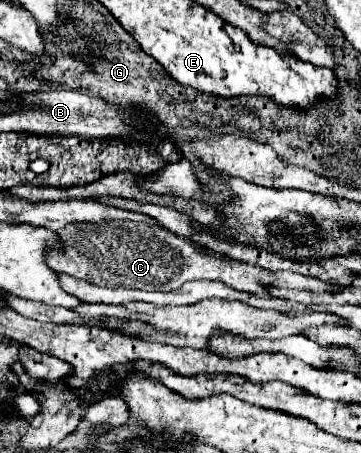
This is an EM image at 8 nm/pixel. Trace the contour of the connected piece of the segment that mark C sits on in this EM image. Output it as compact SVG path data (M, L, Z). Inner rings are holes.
M101 221L67 225L59 231L65 253L49 253L47 263L57 273L67 273L101 287L125 287L143 291L173 291L191 279L215 279L253 295L271 297L267 287L285 287L273 273L235 259L217 259L195 251L189 239L167 233L161 227L133 221Z

